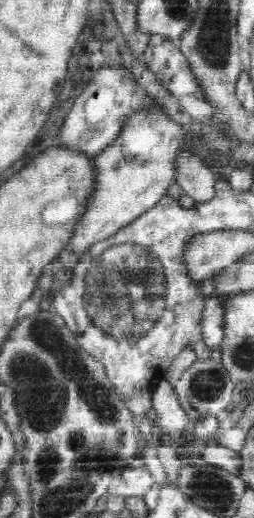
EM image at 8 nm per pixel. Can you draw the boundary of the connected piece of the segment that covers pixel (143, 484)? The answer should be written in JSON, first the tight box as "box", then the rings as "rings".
{"box":[107,468,155,499],"rings":[[[125,468],[121,476],[111,480],[111,486],[107,490],[108,499],[112,496],[122,496],[129,498],[131,496],[143,496],[151,486],[155,484],[153,476],[145,468]]]}

